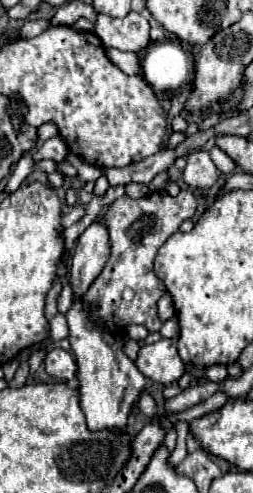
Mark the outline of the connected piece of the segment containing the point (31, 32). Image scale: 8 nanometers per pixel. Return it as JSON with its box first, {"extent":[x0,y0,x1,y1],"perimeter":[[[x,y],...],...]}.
{"extent":[21,21,51,39],"perimeter":[[[25,21],[25,25],[21,27],[21,37],[23,39],[31,39],[41,35],[51,23],[49,21]]]}

